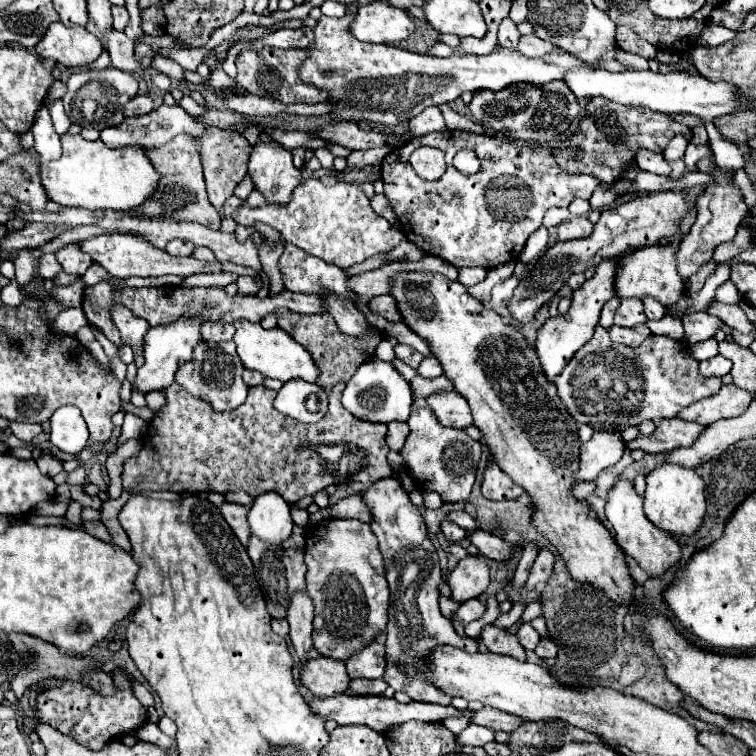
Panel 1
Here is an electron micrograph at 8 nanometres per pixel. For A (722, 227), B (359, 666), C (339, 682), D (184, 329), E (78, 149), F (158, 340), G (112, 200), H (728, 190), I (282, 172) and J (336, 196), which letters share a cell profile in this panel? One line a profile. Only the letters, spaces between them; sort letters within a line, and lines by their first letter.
A H
B
C
D F
E G
I
J

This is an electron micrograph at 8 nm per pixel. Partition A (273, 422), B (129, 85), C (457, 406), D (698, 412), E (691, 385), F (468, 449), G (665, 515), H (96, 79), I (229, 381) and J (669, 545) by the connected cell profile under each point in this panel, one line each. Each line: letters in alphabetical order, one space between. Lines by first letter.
A
B H
C
D
E
F
G
I
J

